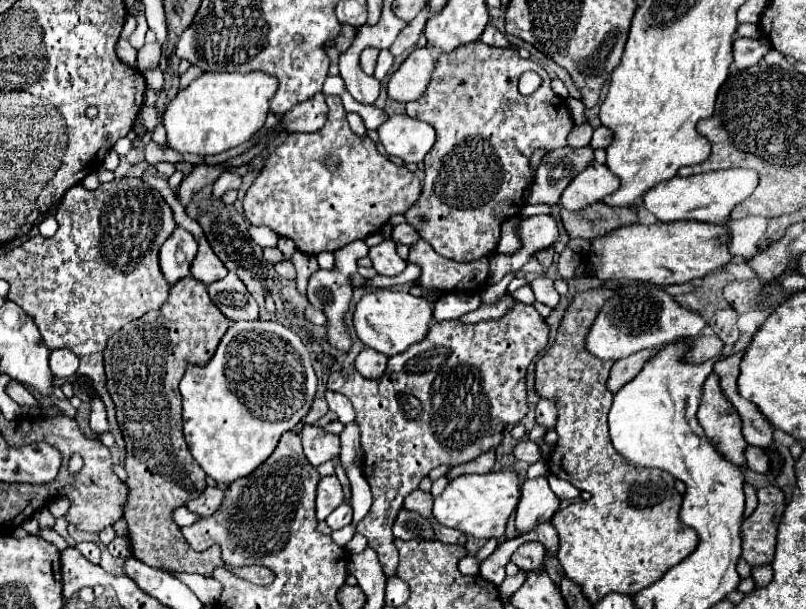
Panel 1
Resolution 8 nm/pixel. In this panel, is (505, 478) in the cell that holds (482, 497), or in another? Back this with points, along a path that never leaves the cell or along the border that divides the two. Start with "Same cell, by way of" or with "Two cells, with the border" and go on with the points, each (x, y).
Same cell, by way of (493, 484)

